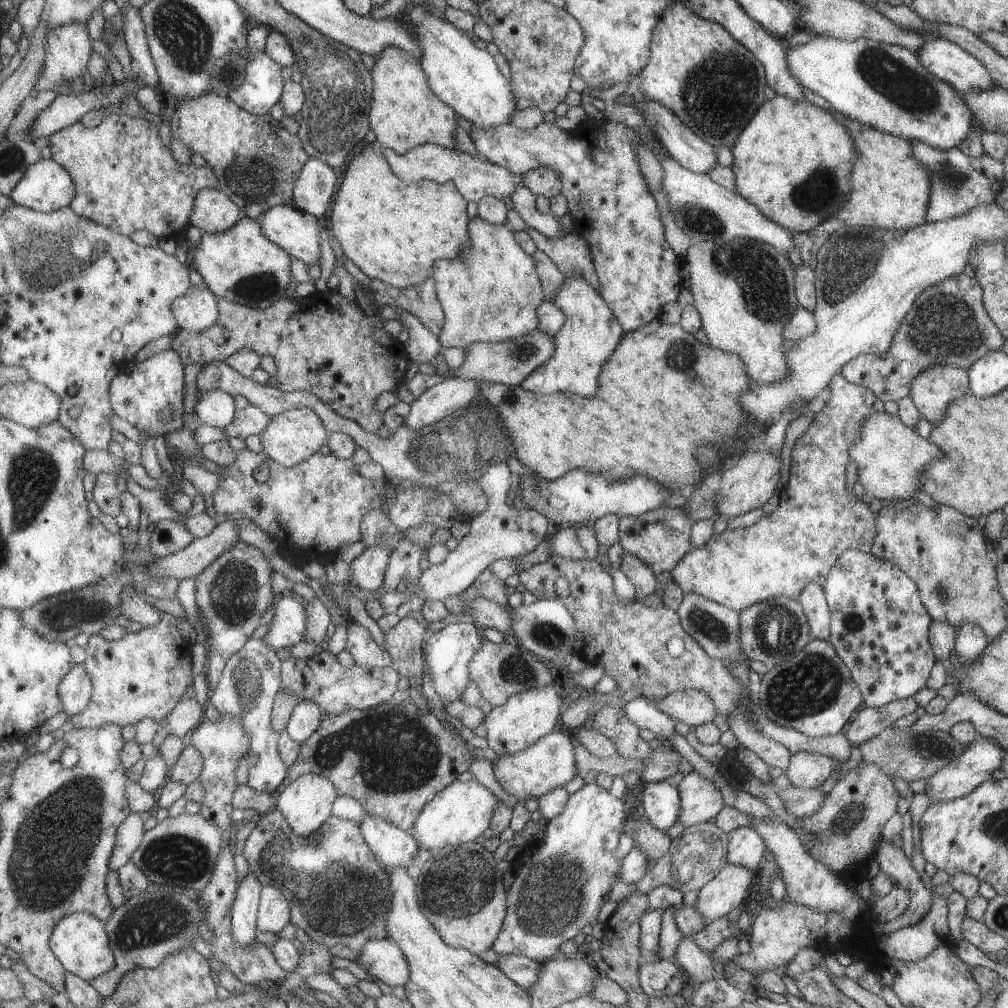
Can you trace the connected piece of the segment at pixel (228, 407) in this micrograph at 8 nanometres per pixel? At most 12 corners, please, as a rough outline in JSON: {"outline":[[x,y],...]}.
{"outline":[[223,390],[199,392],[192,408],[207,426],[229,424],[233,397]]}

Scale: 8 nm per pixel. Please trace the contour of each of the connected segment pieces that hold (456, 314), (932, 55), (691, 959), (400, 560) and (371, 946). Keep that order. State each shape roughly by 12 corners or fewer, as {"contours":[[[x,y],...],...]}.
{"contours":[[[505,224],[435,262],[438,338],[465,348],[538,326],[541,284]],[[927,39],[917,55],[955,91],[995,85],[985,67],[951,41]],[[682,935],[669,961],[686,975],[679,994],[690,1004],[717,977],[710,953]],[[406,538],[392,550],[382,586],[395,592],[415,582],[425,549]],[[387,939],[367,941],[358,966],[388,986],[409,980],[401,948]]]}

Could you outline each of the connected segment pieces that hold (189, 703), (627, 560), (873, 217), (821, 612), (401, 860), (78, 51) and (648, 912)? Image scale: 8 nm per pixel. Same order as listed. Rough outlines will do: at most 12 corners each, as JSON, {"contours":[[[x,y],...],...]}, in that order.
{"contours":[[[195,698],[179,700],[168,712],[166,725],[154,738],[163,744],[167,734],[185,741],[203,719]],[[623,552],[618,567],[633,585],[639,602],[656,590],[651,569]],[[803,98],[847,126],[857,158],[846,204],[793,234],[791,262],[844,227],[894,233],[927,222],[930,182],[910,142]],[[807,584],[795,599],[812,638],[827,641],[830,614],[823,587]],[[365,813],[362,837],[385,868],[411,868],[415,839]],[[86,22],[47,33],[44,76],[33,92],[67,93],[63,81],[85,72],[91,58]],[[645,909],[638,923],[641,962],[657,961],[663,909]]]}

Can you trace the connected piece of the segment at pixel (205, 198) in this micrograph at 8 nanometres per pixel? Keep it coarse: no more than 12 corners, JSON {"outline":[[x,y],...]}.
{"outline":[[223,191],[194,198],[189,226],[220,233],[242,216]]}

